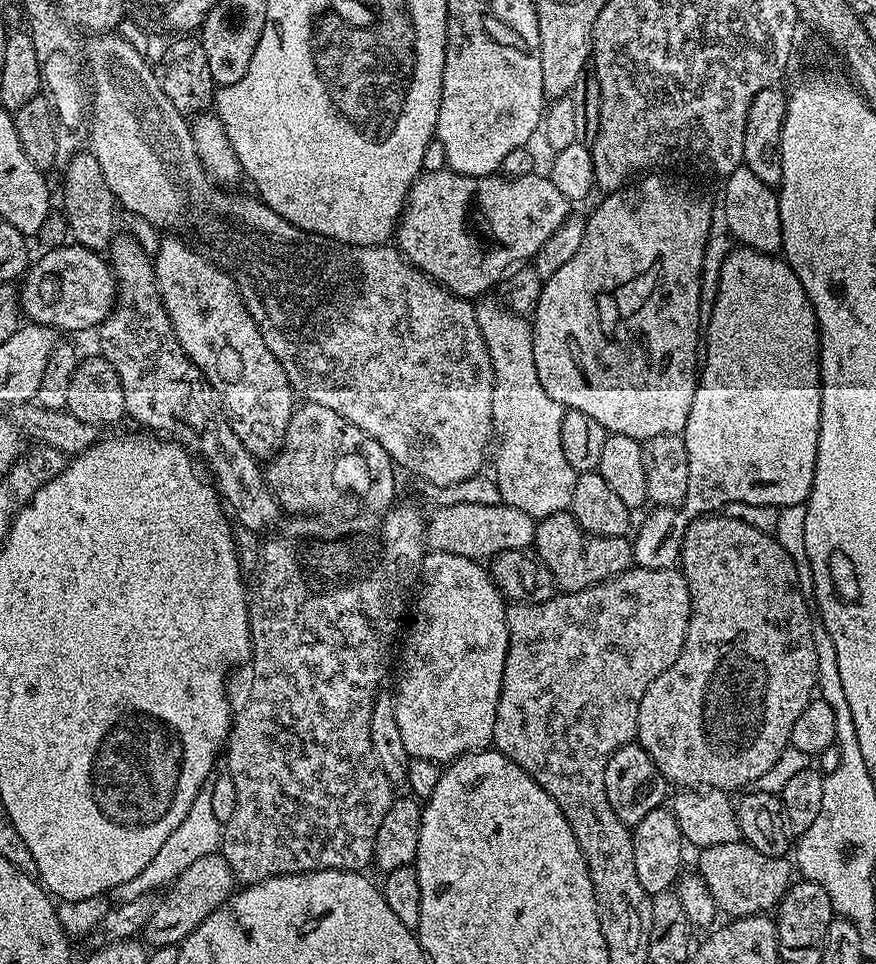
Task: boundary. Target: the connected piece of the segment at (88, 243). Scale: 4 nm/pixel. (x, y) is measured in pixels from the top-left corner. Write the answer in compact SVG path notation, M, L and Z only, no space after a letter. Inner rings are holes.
M90 150L77 151L64 168L64 206L62 213L68 220L68 230L75 243L88 248L92 252L103 253L117 235L116 212L118 205L110 186L106 186L106 177L102 174L102 166L98 166L98 158Z

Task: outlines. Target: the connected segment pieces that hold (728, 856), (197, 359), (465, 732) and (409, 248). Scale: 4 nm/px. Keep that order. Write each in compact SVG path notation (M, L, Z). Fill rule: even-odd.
M743 839L699 849L695 871L706 882L717 909L725 917L768 914L779 905L793 883L794 868L784 856L767 856Z
M168 234L164 241L160 244L160 249L154 252L154 263L156 265L156 285L160 291L160 297L164 303L164 309L166 314L170 318L172 328L176 331L176 337L178 342L182 346L182 350L195 362L198 366L198 370L204 379L208 381L208 387L212 389L213 393L218 397L219 407L222 409L229 426L232 428L234 434L238 434L238 438L242 442L242 446L246 446L246 450L251 456L257 458L271 458L280 451L282 442L286 438L286 426L290 426L290 418L294 411L294 393L292 391L292 383L286 378L286 370L282 370L282 366L278 362L278 358L274 358L274 354L270 354L270 346L266 346L266 342L262 338L260 333L260 327L254 322L254 318L246 310L246 306L242 302L240 297L240 291L236 288L236 284L232 281L231 276L220 267L219 264L208 260L199 252L199 247L191 248L184 240L179 240L179 235Z
M429 551L425 555L423 565L420 569L418 577L418 592L420 588L420 597L416 600L416 613L412 616L412 629L408 632L408 645L404 648L404 673L400 676L400 685L394 688L394 695L396 697L396 713L398 714L398 731L402 734L402 742L406 745L409 757L414 760L435 760L437 762L451 762L460 756L465 756L467 752L478 752L487 749L492 744L492 735L494 734L494 718L498 710L498 698L502 690L502 674L506 666L506 650L508 649L508 609L504 596L498 589L496 584L492 581L491 571L481 561L471 560L470 558L462 558L462 554L446 554L445 552Z
M451 170L424 172L412 184L400 222L394 233L395 247L419 272L443 284L455 296L480 298L491 293L511 264L531 261L542 250L542 242L562 226L570 214L570 201L547 175L509 178L503 174L463 176Z

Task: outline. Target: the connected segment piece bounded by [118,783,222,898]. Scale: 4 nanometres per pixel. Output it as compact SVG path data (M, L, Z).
M211 783L203 784L200 787L198 798L194 798L194 806L190 806L190 811L186 814L186 818L182 818L178 830L174 830L174 834L170 834L170 838L166 838L166 842L162 842L158 854L154 854L154 858L150 858L146 870L142 870L138 874L138 878L120 885L118 892L119 895L122 894L121 897L131 898L155 893L157 891L155 888L163 889L176 880L178 874L182 874L182 870L186 870L186 866L198 862L198 858L206 858L206 854L219 849L222 821L214 818L214 801L210 798L211 793Z

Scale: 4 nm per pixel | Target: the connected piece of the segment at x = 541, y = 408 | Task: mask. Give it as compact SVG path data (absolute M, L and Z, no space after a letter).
M495 298L481 299L475 310L478 330L482 330L494 370L492 427L497 441L500 440L500 449L492 472L501 503L522 510L535 520L565 512L572 505L579 473L570 466L562 449L562 418L566 409L554 402L542 390L542 382L538 382L529 317L510 311Z

